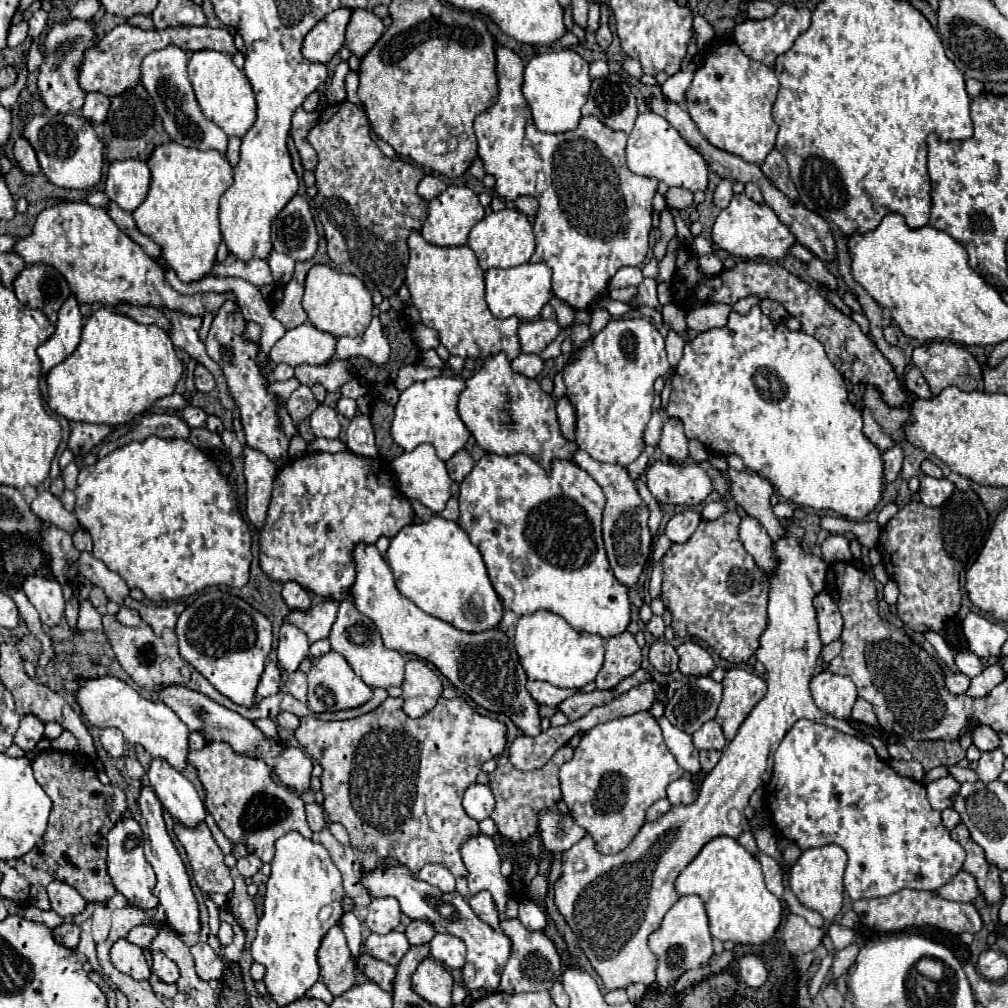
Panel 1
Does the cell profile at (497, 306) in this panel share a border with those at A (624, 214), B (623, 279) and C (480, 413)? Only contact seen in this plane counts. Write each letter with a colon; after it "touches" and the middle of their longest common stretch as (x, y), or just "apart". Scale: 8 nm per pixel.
A: touches (551, 273)
B: apart
C: apart

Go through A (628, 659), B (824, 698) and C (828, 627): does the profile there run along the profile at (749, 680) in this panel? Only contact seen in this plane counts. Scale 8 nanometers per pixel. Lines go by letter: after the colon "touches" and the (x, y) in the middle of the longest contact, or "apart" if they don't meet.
A: apart
B: apart
C: apart

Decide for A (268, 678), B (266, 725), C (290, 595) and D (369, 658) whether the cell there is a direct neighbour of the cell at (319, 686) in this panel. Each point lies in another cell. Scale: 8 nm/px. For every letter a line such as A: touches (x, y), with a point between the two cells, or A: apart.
A: apart
B: apart
C: apart
D: touches (352, 668)

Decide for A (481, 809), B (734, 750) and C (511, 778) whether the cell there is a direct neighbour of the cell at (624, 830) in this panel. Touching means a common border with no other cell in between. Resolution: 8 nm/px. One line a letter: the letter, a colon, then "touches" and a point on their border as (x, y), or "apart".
A: apart
B: touches (619, 850)
C: touches (558, 772)

